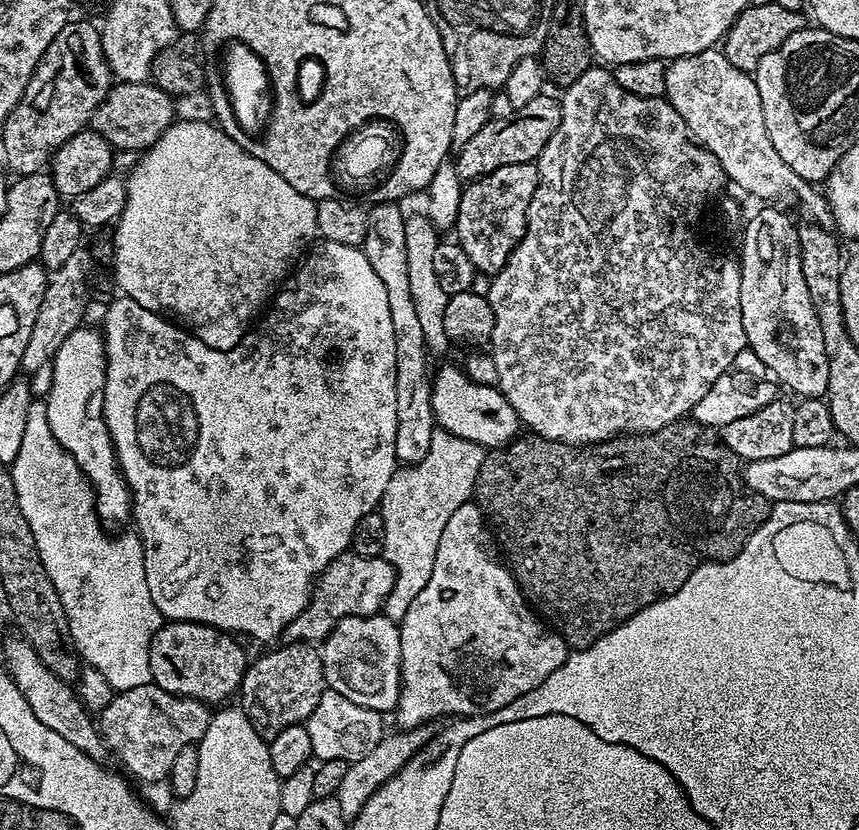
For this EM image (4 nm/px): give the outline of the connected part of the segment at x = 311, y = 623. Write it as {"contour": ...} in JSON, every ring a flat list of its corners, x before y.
{"contour":[[351,550,343,552,316,577,312,599,304,612,298,614,298,618,294,618,290,626,286,626,283,639,288,642,322,642,342,618,377,615,394,586,395,577,394,566,390,566,383,555,359,556]]}

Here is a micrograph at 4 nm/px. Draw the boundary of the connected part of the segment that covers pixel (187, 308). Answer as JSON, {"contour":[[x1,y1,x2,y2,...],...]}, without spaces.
{"contour":[[176,120,158,138,158,142,149,146,137,160,140,161,133,166,132,173,126,176,128,197,125,200,125,208,114,224,116,233,110,236,113,250,110,272,116,281,117,289,128,295,131,300,136,300,138,306,151,312,167,314,173,321,189,326,199,340,206,342,206,346,211,348,238,346,238,342,250,331,250,325,257,319,256,308,263,309,266,302,273,299,272,284,279,285,280,276,287,277,297,261,309,251,316,227,314,201,298,194,294,186,290,186,290,182,280,180,278,174,270,170,270,166,263,164,256,156,248,155,246,149,231,140,224,132,219,131,217,125,212,122,199,124]]}

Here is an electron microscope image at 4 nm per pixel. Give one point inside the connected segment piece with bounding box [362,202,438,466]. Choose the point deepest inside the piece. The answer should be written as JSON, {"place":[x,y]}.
{"place":[385,244]}

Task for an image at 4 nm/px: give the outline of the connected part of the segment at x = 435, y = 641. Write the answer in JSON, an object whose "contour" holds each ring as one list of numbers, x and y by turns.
{"contour":[[469,502,458,506,454,514,450,514,446,522,446,530,442,530,442,539,438,542,438,554,434,558,434,574,430,574,430,582,422,586,422,594,410,602,410,610,398,621,400,625,400,641,402,642,402,666,400,667,400,697,394,709,394,717,401,729,420,726,420,720,428,720,428,716,436,716,436,712,484,712,484,708,500,708,500,704,508,704,512,696,524,693,524,688,532,688,536,680,545,680,548,672,556,669,556,664,564,660,564,643,556,640,550,627,537,613,531,604,524,599,524,593,516,585,516,579,508,570,507,563,502,562,494,547,494,536,490,531,480,505]]}

